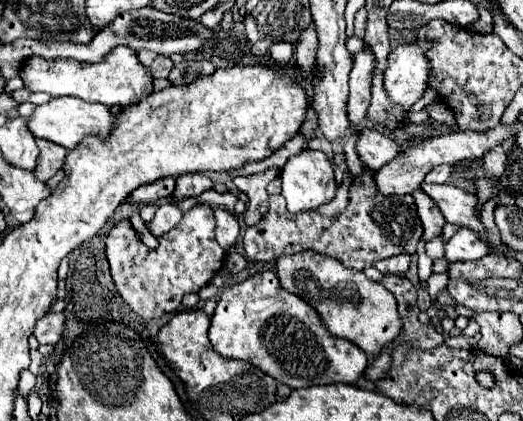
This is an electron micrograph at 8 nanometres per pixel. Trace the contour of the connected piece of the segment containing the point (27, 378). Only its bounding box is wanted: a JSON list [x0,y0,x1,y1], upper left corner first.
[19,371,35,399]

